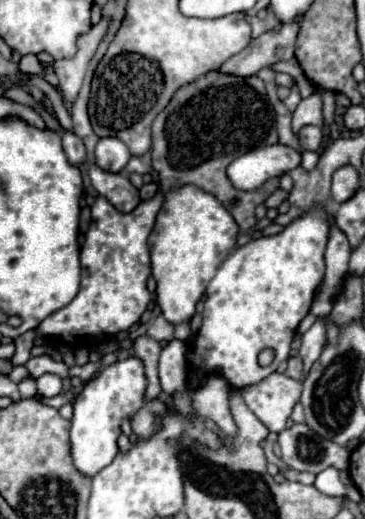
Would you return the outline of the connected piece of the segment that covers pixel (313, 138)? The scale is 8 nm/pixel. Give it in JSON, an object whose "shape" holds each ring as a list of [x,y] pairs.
{"shape":[[[304,126],[298,132],[300,138],[300,146],[306,150],[320,150],[322,144],[322,130],[318,126]]]}

